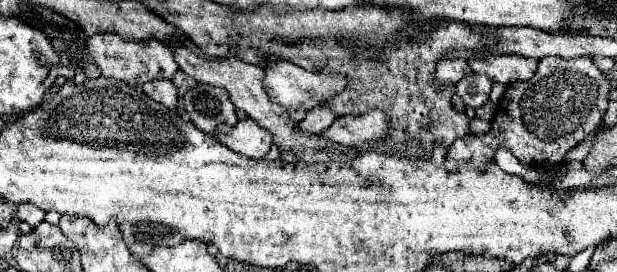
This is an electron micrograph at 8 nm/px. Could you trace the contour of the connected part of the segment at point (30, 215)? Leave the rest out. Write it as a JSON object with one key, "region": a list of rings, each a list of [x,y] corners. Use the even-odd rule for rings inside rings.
{"region":[[[21,203],[21,205],[17,207],[17,217],[19,217],[19,221],[25,221],[25,223],[29,223],[31,227],[37,227],[37,225],[45,219],[45,211],[43,211],[41,207],[37,207],[37,205]]]}

